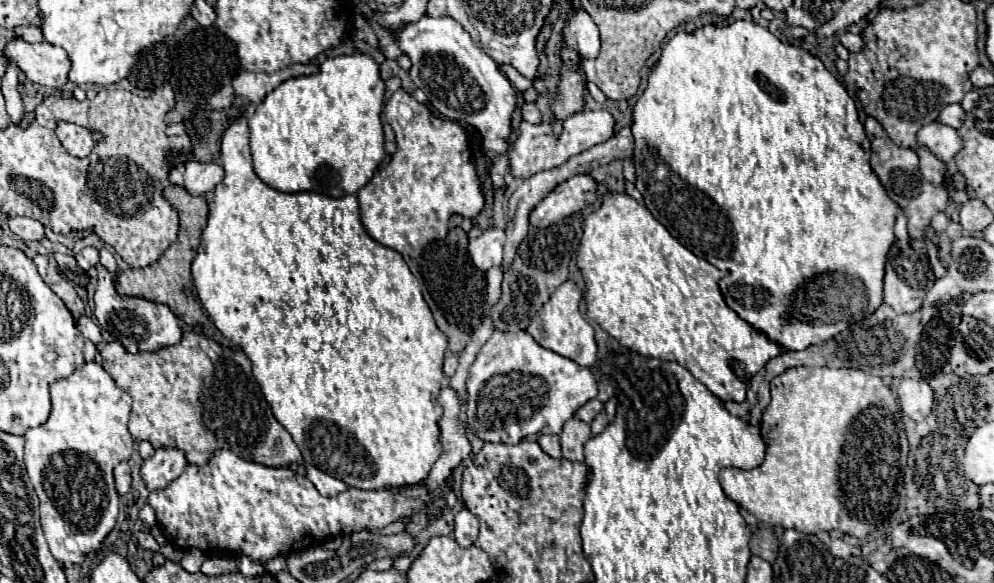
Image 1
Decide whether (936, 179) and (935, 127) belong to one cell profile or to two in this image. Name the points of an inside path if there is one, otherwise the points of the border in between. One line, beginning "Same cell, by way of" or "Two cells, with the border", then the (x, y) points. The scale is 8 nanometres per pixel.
Two cells, with the border (918, 148), (926, 147), (935, 157), (938, 157), (946, 164)

